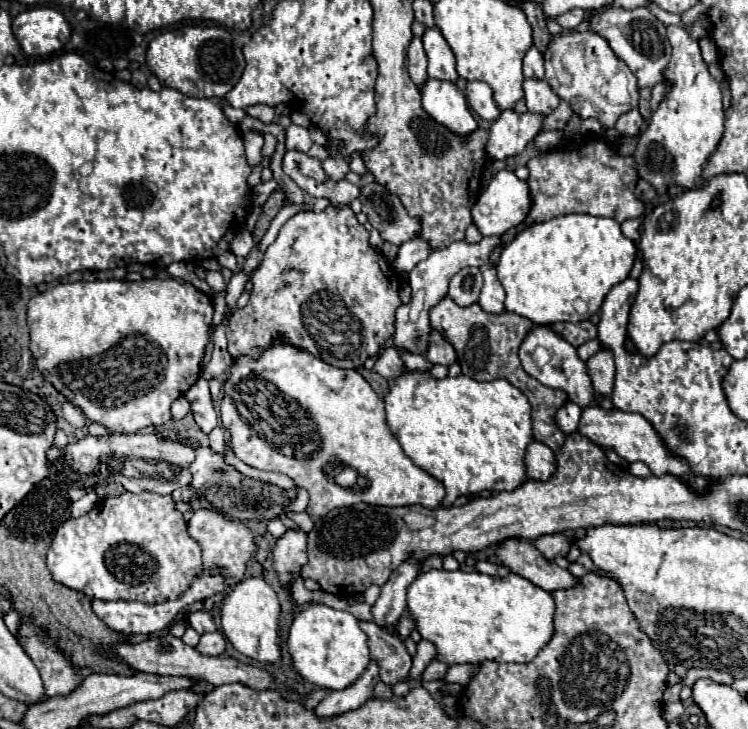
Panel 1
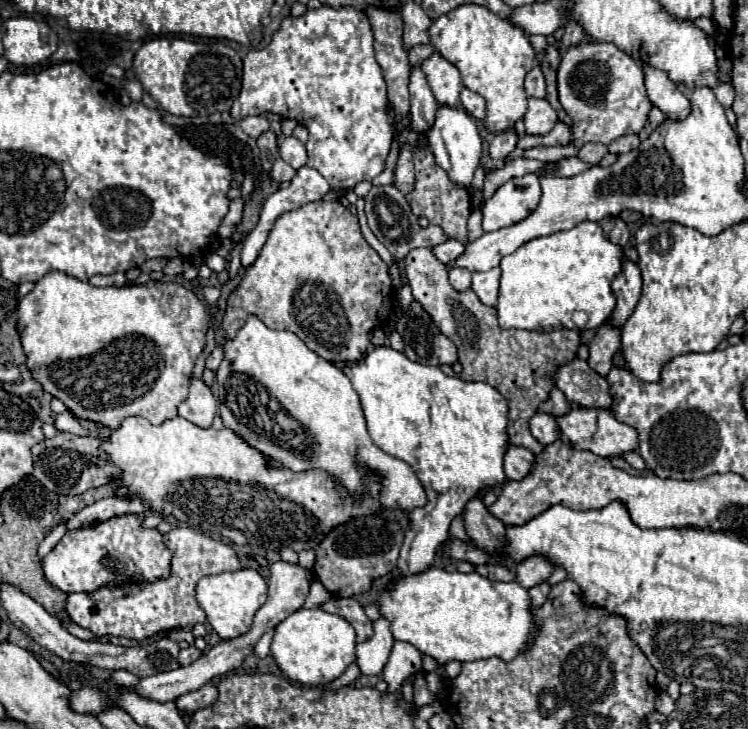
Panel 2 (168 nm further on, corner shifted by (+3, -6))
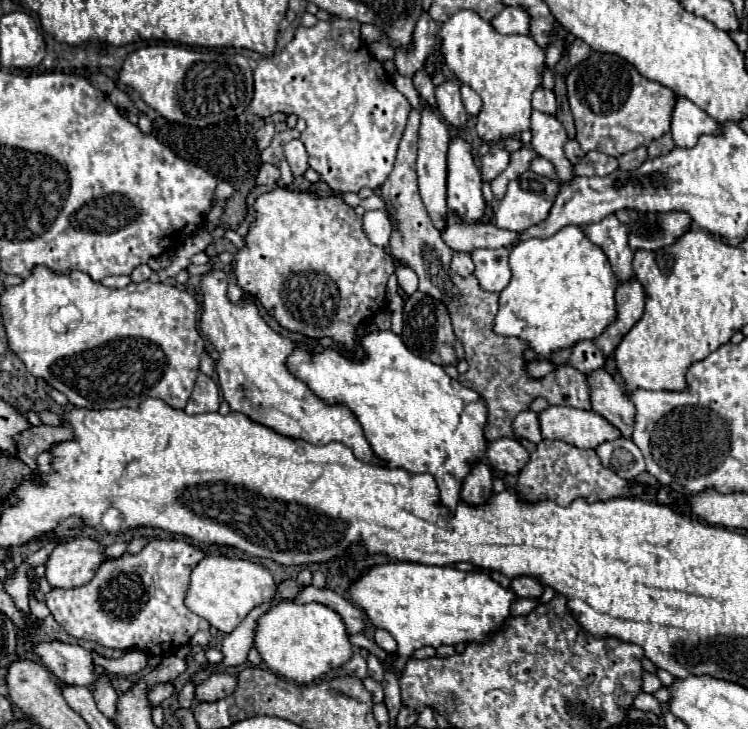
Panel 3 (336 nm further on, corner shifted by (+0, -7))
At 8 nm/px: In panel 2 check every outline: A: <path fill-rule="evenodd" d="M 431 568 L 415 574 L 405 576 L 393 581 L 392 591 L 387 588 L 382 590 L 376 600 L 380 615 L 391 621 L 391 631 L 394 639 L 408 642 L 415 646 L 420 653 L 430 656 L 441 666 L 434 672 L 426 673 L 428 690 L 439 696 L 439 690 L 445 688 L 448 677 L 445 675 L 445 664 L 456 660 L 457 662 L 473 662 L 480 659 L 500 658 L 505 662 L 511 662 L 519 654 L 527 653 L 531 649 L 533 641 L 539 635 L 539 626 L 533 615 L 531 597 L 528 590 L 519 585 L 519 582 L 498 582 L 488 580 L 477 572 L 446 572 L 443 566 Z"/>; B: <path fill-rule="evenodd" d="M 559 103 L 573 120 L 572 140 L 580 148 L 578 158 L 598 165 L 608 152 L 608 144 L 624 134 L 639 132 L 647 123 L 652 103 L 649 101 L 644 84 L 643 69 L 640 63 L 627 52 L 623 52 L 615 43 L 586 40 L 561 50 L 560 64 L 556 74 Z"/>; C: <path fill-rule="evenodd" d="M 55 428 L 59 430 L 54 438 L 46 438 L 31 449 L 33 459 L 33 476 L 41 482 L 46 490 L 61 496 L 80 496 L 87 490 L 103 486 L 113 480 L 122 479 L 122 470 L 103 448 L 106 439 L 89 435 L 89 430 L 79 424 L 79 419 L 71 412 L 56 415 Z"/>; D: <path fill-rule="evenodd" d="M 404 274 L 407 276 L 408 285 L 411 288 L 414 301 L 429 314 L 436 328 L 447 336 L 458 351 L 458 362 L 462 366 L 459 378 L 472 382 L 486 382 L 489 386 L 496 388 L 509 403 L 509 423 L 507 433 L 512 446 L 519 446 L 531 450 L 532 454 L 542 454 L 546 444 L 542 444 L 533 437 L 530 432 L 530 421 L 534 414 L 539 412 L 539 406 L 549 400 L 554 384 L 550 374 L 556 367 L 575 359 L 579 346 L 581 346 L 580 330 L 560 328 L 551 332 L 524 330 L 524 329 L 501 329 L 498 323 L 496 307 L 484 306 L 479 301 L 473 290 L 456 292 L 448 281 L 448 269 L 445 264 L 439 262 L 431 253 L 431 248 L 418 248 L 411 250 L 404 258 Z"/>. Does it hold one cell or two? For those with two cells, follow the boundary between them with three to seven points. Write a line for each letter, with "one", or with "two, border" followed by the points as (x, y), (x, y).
A: one
B: two, border (607, 145), (589, 141), (580, 149)
C: two, border (59, 431), (69, 431), (83, 436), (88, 435)
D: one

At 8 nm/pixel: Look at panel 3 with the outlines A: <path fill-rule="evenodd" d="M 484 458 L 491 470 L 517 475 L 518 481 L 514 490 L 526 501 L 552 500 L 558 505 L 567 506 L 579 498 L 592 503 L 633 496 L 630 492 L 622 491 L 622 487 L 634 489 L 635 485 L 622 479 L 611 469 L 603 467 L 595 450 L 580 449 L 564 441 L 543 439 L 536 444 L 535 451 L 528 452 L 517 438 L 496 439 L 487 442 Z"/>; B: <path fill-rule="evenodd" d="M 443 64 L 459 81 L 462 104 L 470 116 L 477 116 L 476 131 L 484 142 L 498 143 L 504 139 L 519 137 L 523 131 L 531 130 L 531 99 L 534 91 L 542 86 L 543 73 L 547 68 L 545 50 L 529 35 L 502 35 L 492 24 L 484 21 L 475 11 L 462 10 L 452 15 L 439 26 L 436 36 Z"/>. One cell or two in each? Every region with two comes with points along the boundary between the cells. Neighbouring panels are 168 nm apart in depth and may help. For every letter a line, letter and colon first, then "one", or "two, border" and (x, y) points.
A: two, border (529, 452), (525, 465), (516, 474)
B: two, border (459, 84), (461, 82), (467, 84), (480, 97), (481, 106), (477, 116)

